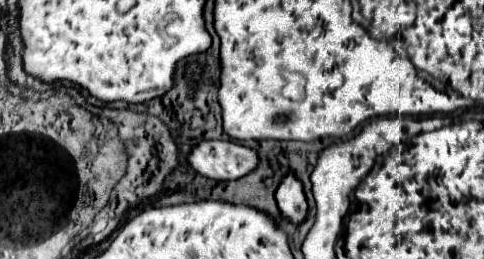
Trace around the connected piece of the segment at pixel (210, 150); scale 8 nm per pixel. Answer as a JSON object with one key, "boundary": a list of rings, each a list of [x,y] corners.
{"boundary":[[[201,141],[187,157],[189,167],[215,181],[231,181],[247,175],[255,167],[255,151],[233,141]]]}

